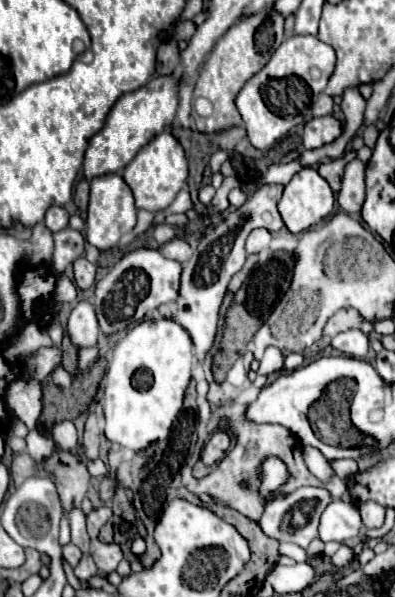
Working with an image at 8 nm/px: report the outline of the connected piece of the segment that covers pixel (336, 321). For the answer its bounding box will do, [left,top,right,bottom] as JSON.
[325,309,373,337]

